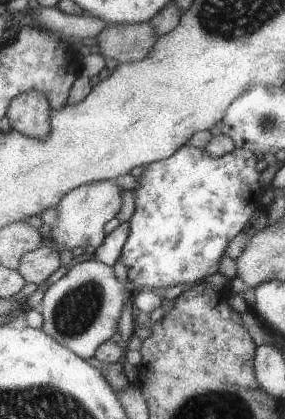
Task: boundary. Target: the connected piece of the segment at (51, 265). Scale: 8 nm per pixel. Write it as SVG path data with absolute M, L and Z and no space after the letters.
M46 245L26 253L18 272L27 283L42 284L60 268L60 254Z

